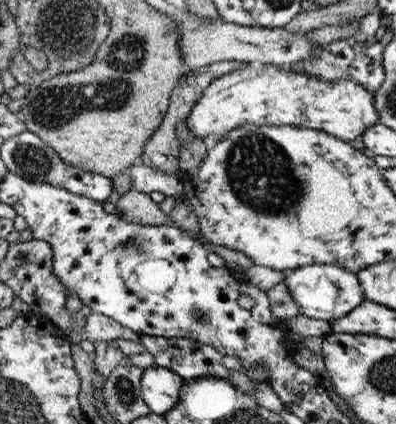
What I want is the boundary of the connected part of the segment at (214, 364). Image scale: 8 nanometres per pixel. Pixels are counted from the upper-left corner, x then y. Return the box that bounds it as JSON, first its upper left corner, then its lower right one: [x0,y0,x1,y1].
[139,335,231,379]

